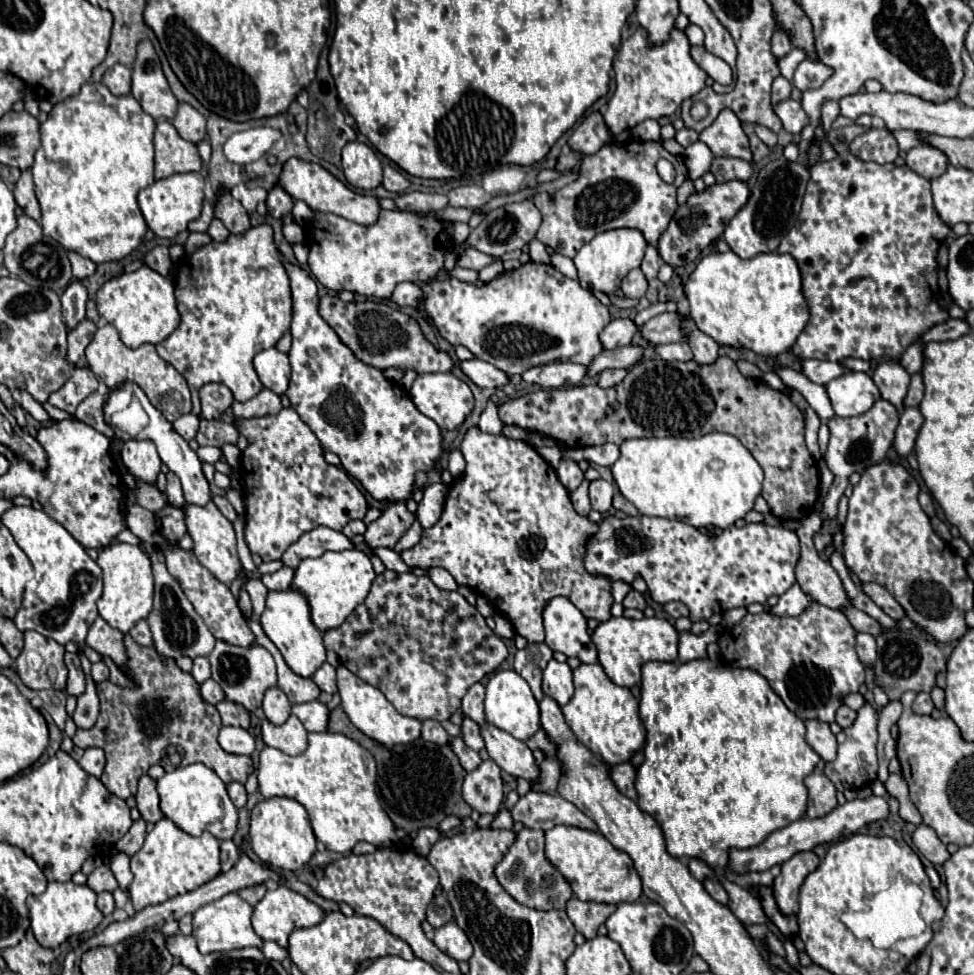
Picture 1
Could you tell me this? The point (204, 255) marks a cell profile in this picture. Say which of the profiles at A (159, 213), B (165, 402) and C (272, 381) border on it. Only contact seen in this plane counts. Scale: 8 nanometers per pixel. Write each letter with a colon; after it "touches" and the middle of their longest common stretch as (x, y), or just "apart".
A: apart
B: touches (178, 372)
C: touches (254, 367)

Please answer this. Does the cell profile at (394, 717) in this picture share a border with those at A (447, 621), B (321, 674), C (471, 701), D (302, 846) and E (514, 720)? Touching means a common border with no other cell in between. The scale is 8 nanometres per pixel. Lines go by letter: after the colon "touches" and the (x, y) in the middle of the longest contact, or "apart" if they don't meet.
A: touches (382, 693)
B: touches (336, 680)
C: apart
D: apart
E: apart

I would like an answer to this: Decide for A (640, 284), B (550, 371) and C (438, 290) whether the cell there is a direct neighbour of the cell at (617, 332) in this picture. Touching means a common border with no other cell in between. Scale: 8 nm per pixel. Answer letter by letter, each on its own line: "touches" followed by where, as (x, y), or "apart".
A: apart
B: apart
C: touches (600, 333)

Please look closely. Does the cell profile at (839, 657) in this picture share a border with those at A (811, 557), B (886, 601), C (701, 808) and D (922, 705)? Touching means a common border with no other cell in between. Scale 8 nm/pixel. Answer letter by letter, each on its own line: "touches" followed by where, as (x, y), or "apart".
A: touches (824, 605)
B: apart
C: touches (768, 684)
D: apart

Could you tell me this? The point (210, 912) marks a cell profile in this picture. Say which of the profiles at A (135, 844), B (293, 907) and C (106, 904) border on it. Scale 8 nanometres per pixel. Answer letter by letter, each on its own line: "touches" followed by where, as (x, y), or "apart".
A: apart
B: touches (252, 926)
C: apart

